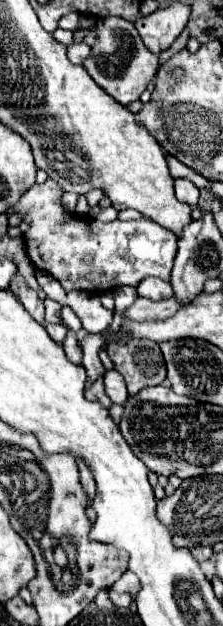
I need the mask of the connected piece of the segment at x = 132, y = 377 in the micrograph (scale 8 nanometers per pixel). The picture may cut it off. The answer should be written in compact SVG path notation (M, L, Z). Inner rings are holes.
M134 340L134 344L106 348L116 372L124 376L128 394L134 396L148 386L158 386L166 378L166 366L160 346L152 340Z

